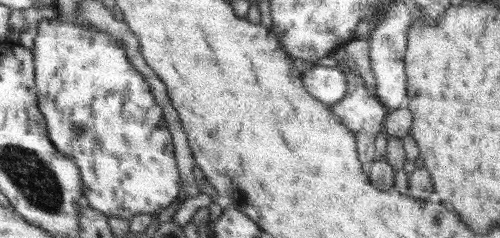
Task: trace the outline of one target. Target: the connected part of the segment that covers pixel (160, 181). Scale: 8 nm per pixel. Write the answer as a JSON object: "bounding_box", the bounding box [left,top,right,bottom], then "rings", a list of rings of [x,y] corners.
{"bounding_box":[30,19,180,220],"rings":[[[56,19],[42,20],[36,26],[36,29],[37,33],[33,47],[30,49],[33,54],[38,106],[47,122],[47,133],[52,144],[60,152],[64,152],[79,163],[80,172],[83,174],[84,179],[84,196],[88,199],[89,206],[108,217],[114,216],[130,220],[139,214],[158,214],[168,204],[174,204],[172,200],[178,200],[176,196],[178,196],[178,190],[180,190],[180,184],[178,184],[180,180],[178,180],[177,160],[174,158],[173,138],[168,130],[162,107],[156,104],[152,95],[151,86],[143,78],[139,70],[136,70],[134,64],[128,60],[121,40],[112,38],[109,34],[89,26],[83,26],[80,23],[68,24],[68,22],[59,22]]]}

